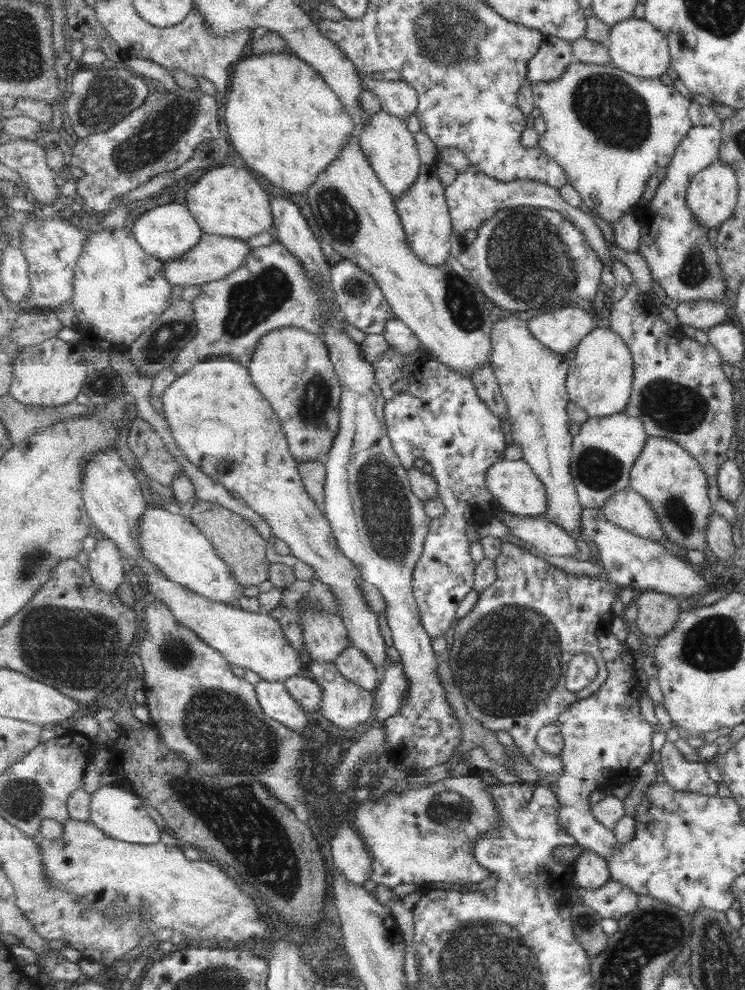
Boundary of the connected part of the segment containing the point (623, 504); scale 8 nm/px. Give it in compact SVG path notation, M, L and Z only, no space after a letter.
M635 488L617 492L603 508L607 517L638 536L656 541L667 538L665 526L651 502Z

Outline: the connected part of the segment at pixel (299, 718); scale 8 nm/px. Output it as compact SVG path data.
M261 680L257 685L259 699L264 712L288 726L296 728L294 732L302 733L310 724L309 712L296 700L296 697L280 681Z

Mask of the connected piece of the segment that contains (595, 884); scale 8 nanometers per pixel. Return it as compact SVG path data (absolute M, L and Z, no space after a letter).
M585 849L581 857L576 860L575 866L575 880L582 888L598 890L613 879L609 860L592 849Z

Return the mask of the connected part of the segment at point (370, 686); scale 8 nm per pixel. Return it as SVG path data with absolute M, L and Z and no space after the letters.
M352 645L344 650L344 655L336 662L340 671L352 682L363 686L366 690L375 691L382 682L383 673L370 660L364 650Z

